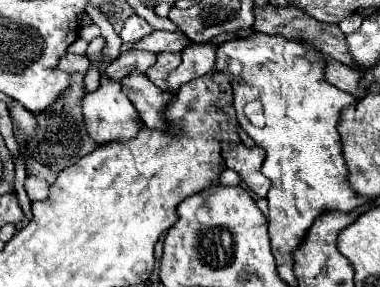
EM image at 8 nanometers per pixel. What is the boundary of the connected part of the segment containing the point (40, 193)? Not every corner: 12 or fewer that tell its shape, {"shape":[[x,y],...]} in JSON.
{"shape":[[27,175],[25,191],[31,201],[43,201],[49,195],[45,179]]}

